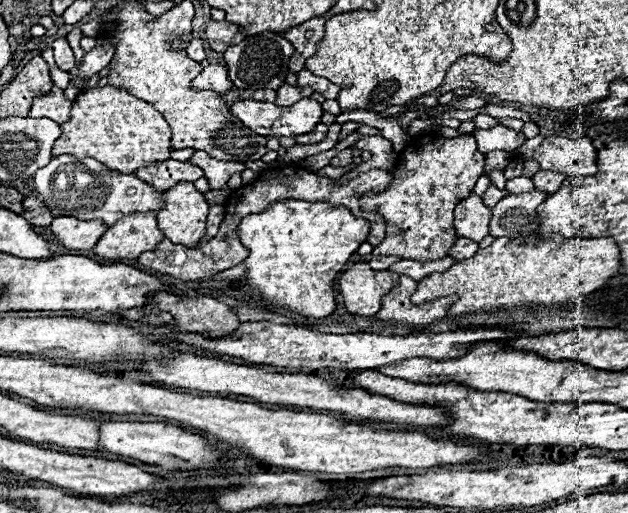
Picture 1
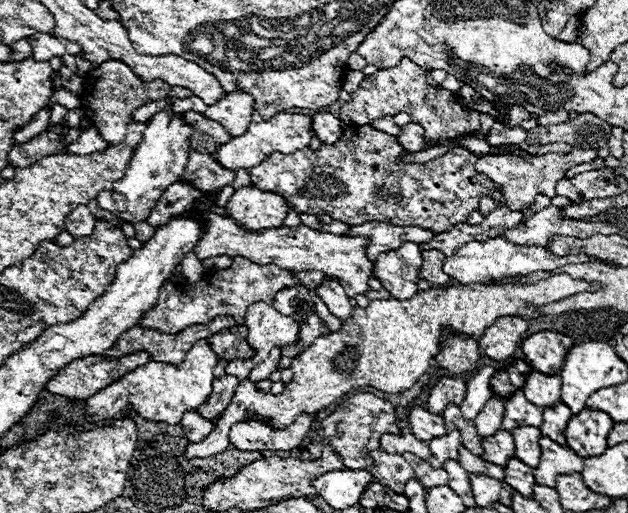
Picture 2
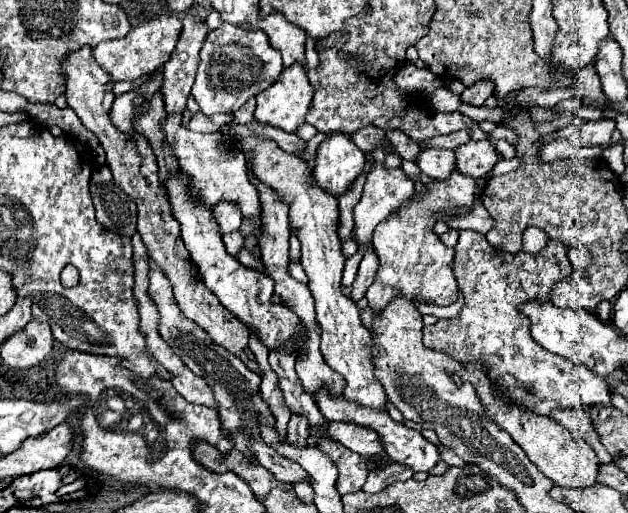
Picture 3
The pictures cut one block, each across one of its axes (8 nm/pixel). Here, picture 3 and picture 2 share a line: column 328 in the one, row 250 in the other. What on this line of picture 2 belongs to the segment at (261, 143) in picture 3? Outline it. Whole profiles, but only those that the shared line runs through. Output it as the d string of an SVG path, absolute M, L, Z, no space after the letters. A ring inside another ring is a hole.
M208 212L204 220L208 222L206 234L202 234L202 240L194 248L194 254L200 260L228 254L228 256L244 256L260 266L276 264L282 270L294 270L294 272L318 270L326 276L338 278L348 298L368 292L368 278L372 276L374 264L366 256L366 248L370 240L364 236L336 236L330 232L316 232L302 224L294 228L282 226L282 228L270 228L266 232L248 232L236 220Z

